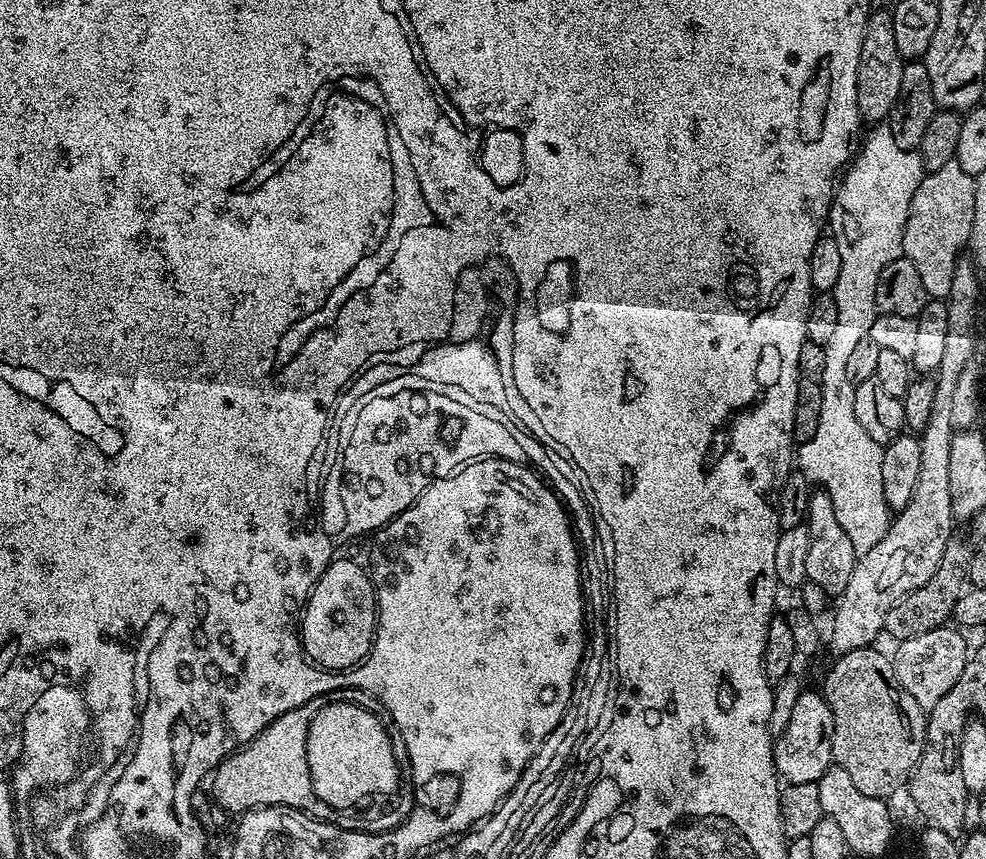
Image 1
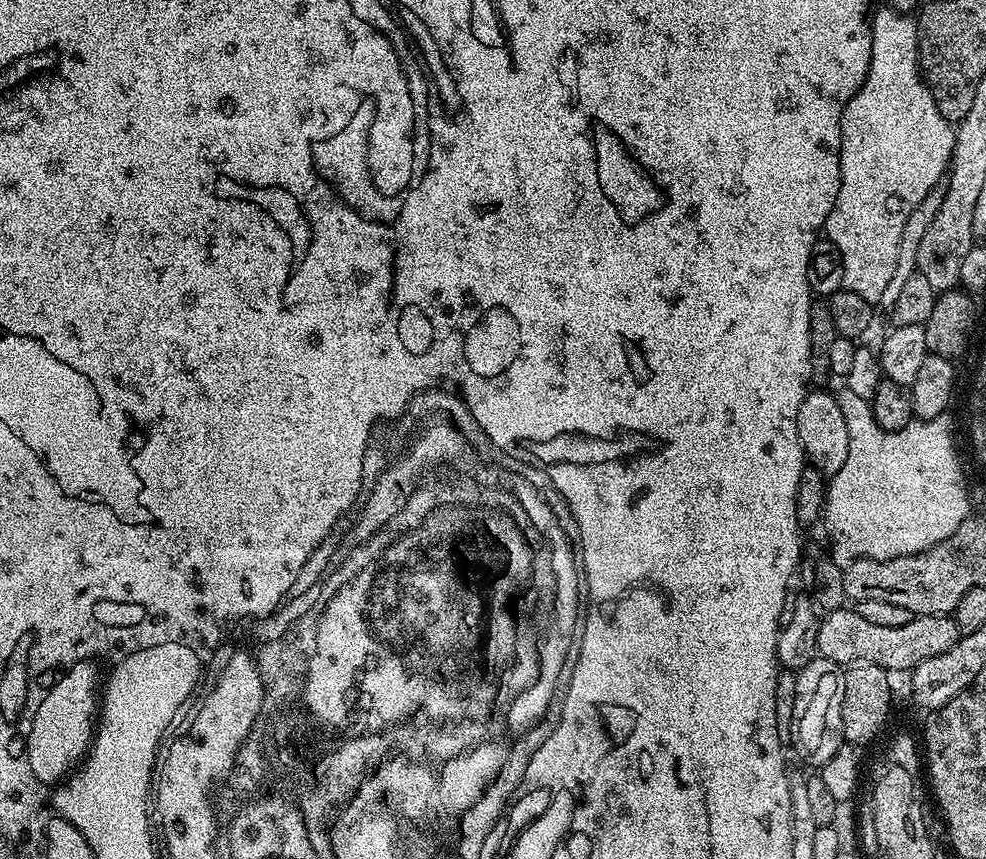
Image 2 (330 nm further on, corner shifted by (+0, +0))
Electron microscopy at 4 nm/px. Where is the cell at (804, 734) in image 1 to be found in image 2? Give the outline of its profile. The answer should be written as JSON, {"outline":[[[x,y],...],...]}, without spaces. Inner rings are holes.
{"outline":[[[823,658],[809,660],[805,668],[796,672],[796,697],[794,698],[794,745],[804,755],[808,764],[822,766],[838,754],[846,742],[842,726],[842,694],[845,669]]]}

